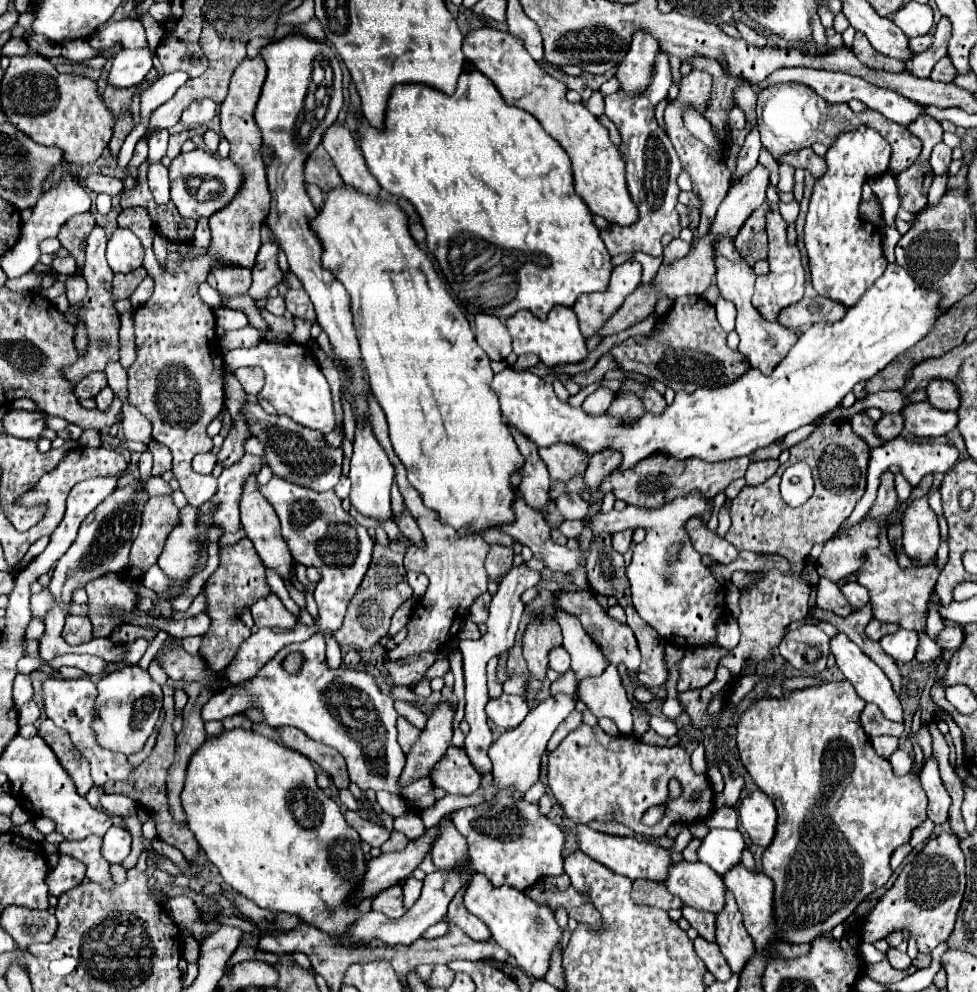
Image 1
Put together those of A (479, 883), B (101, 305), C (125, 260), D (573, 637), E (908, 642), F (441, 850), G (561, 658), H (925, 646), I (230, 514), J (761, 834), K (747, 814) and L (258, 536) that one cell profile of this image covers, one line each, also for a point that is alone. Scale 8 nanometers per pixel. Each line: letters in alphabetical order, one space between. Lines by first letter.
A
B
C
D
E
F
G
H
I
J K
L

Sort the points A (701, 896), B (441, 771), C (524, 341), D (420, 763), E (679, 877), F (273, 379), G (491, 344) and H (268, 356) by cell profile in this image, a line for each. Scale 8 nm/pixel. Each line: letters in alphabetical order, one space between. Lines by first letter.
A E
B
C
D
F H
G

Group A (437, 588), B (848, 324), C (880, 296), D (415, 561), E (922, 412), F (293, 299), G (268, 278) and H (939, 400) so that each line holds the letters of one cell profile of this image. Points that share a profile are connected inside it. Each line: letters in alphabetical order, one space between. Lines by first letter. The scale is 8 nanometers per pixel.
A D
B C
E
F
G
H

